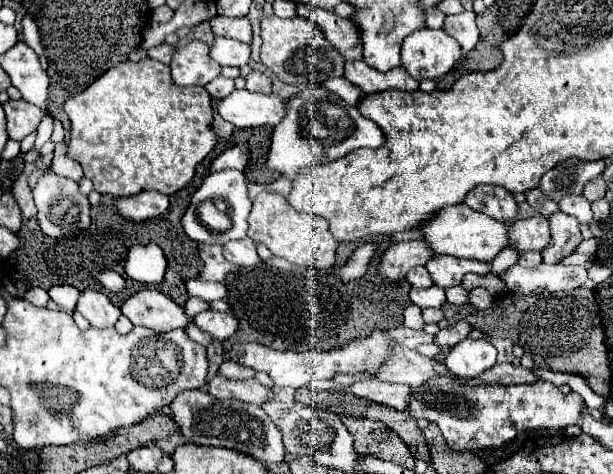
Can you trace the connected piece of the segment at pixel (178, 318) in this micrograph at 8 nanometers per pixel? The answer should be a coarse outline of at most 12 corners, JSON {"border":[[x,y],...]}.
{"border":[[160,290],[130,296],[120,310],[156,334],[192,318]]}

